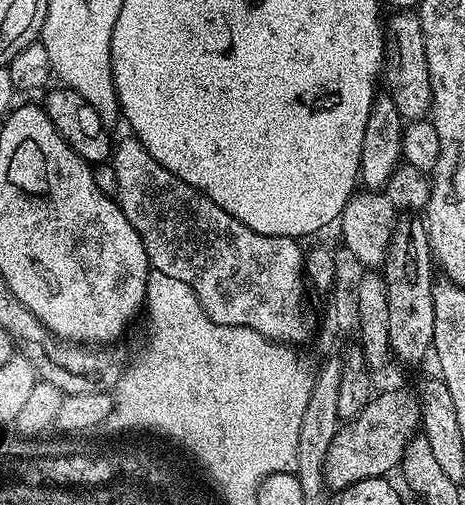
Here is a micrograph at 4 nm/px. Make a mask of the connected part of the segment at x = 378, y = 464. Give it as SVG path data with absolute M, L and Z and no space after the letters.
M388 389L385 393L377 392L368 405L362 407L362 411L354 420L341 424L337 428L324 460L324 472L332 479L341 477L344 483L361 481L366 477L384 477L391 469L395 470L399 466L405 447L420 428L420 402L415 392L407 393L404 389Z

